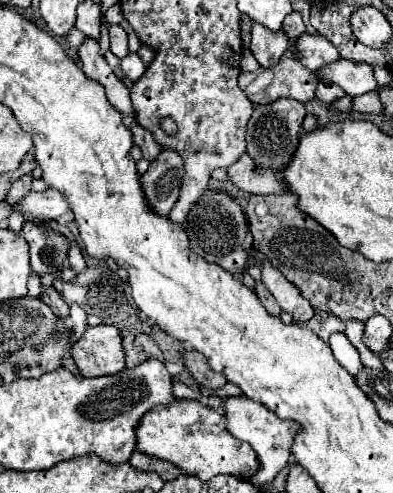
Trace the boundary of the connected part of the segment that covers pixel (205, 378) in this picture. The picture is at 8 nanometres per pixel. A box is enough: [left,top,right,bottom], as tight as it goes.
[181,350,225,388]

